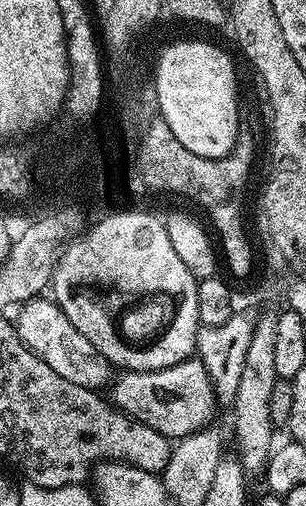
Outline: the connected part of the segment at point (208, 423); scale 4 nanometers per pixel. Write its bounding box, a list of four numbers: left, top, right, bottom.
[111,356,218,440]

